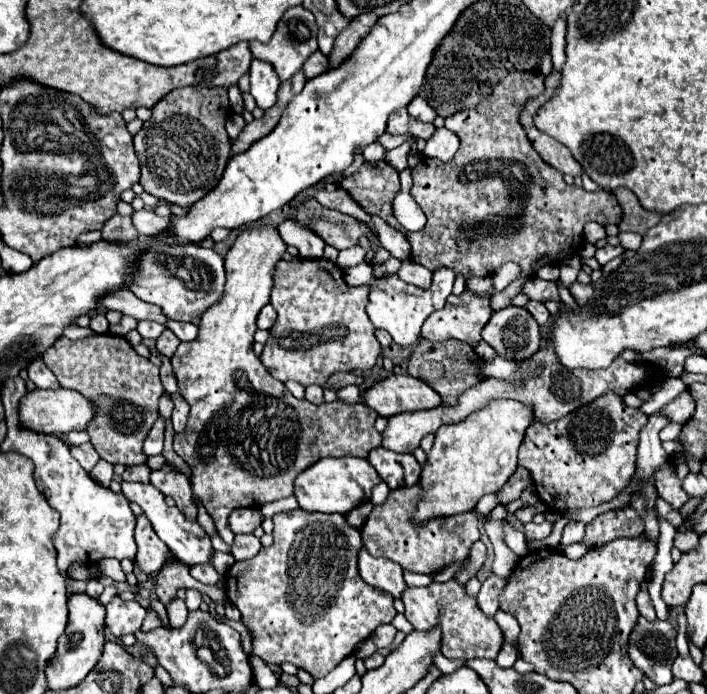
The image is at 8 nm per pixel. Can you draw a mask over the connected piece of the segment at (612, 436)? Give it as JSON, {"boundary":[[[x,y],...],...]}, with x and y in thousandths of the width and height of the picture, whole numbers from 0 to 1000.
{"boundary":[[[857,565],[786,608],[755,608],[747,614],[733,669],[750,680],[761,718],[772,732],[798,738],[849,729],[874,715],[897,683],[902,622],[911,611],[914,597],[908,591],[894,591],[883,582],[880,571]]]}

